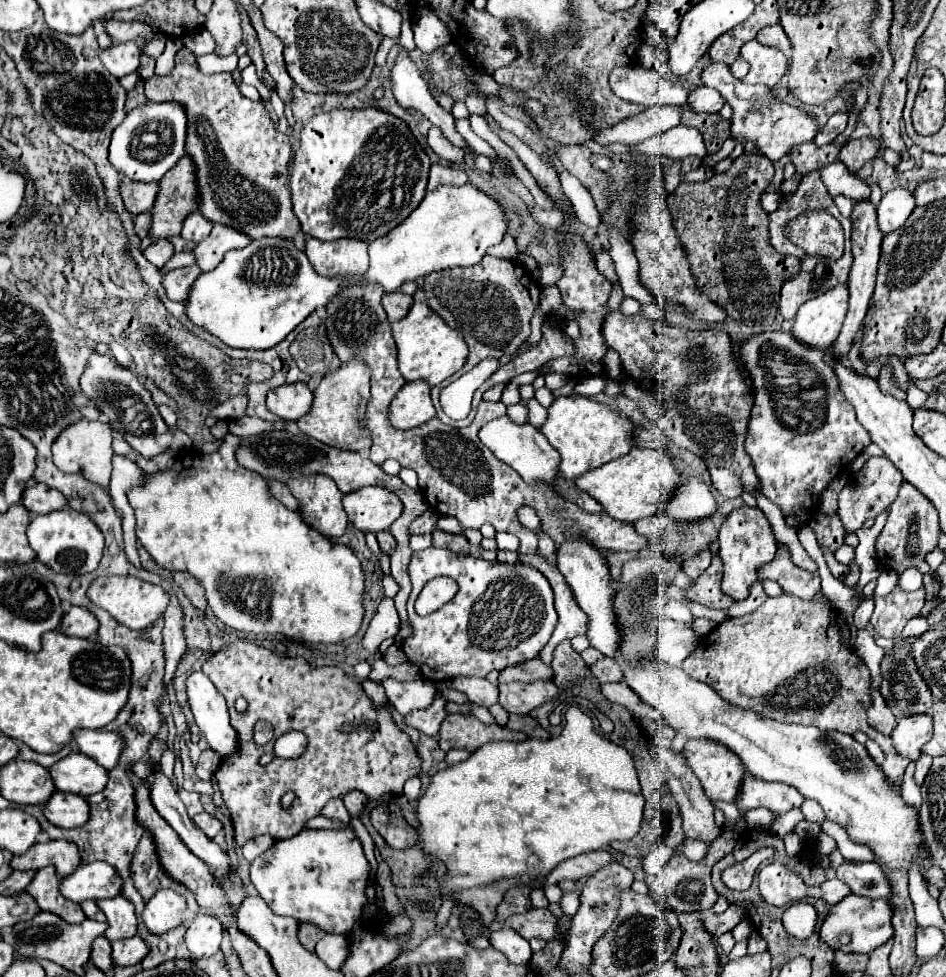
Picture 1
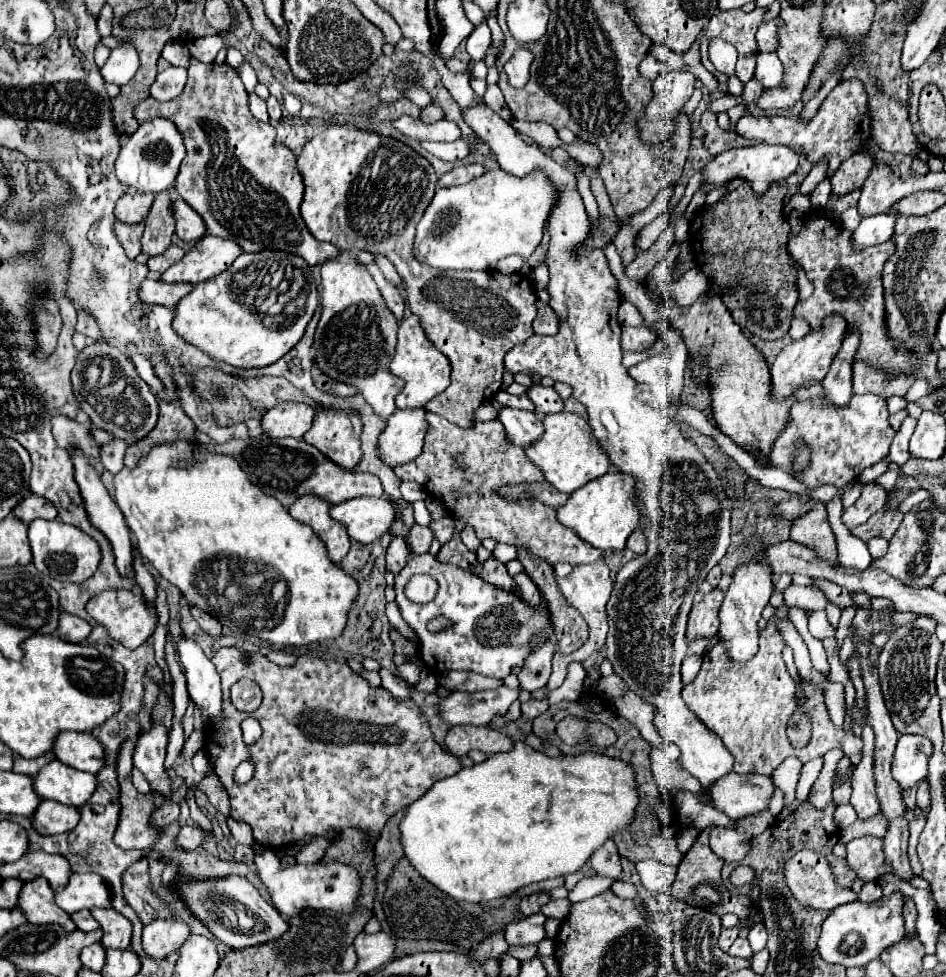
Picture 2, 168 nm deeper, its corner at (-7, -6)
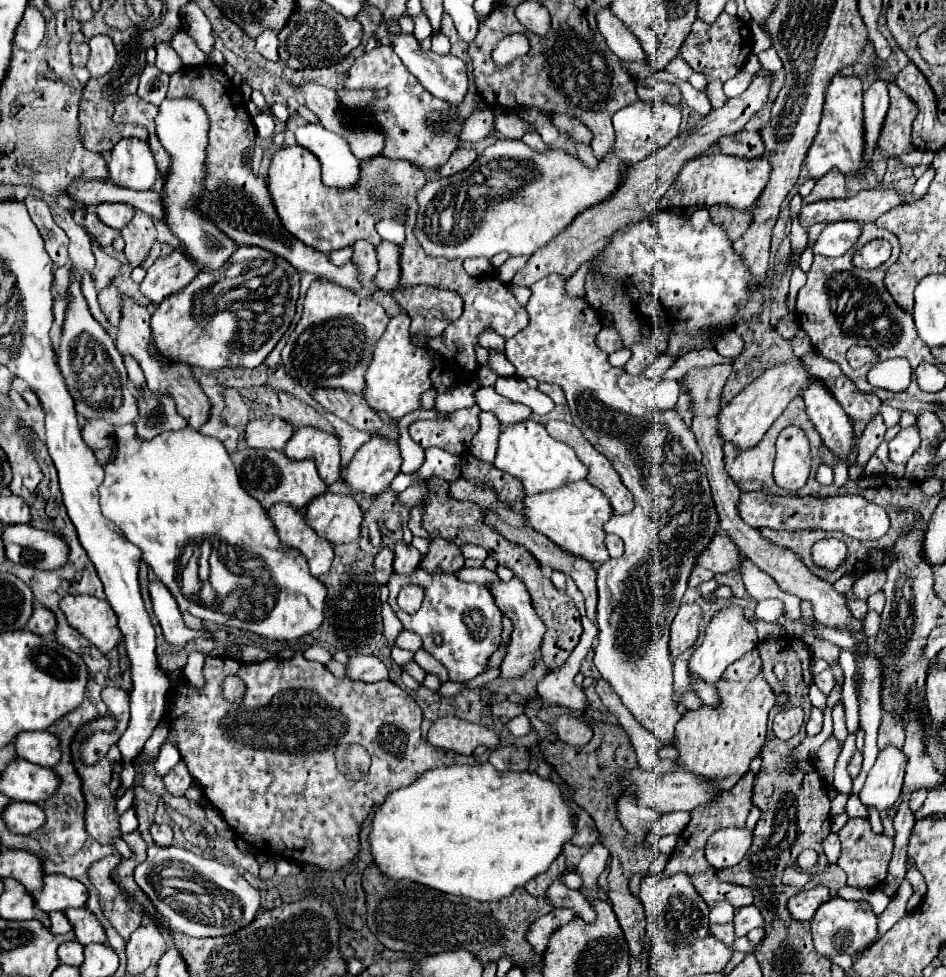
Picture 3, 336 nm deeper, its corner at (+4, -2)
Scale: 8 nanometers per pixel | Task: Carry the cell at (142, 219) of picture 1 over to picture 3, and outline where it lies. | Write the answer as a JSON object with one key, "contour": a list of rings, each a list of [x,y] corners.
{"contour":[[[95,208],[87,212],[87,216],[85,216],[85,226],[87,226],[87,230],[97,238],[97,242],[99,242],[103,248],[111,246],[111,244],[121,236],[119,230],[109,228],[109,226],[105,226],[105,224],[99,220],[99,216],[95,214]]]}

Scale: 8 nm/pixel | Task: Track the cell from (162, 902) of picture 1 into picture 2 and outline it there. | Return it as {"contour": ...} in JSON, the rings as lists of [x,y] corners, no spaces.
{"contour":[[[154,920],[144,926],[142,932],[142,948],[148,958],[164,960],[174,954],[184,940],[190,936],[190,928],[178,920]]]}

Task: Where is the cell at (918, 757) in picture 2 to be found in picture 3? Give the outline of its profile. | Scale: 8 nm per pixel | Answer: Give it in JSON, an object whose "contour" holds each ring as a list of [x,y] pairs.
{"contour":[[[883,748],[859,794],[861,802],[865,806],[875,806],[877,810],[891,808],[901,794],[907,760],[909,758],[901,748]]]}

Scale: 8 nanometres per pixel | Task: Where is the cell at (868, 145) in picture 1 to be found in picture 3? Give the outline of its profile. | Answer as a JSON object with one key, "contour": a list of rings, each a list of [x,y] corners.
{"contour":[[[833,168],[817,180],[815,188],[805,198],[805,202],[817,202],[817,200],[825,200],[825,198],[845,198],[845,196],[847,196],[845,176],[837,168]]]}

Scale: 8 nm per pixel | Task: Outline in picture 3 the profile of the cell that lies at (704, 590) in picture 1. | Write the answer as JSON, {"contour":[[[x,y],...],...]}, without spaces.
{"contour":[[[685,602],[679,608],[671,624],[671,640],[669,640],[669,650],[673,660],[697,642],[701,620],[703,620],[703,610],[697,602]]]}

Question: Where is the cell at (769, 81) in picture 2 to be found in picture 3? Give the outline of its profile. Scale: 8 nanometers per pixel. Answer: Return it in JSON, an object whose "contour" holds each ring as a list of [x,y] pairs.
{"contour":[[[773,48],[763,50],[761,54],[757,54],[757,58],[759,58],[759,62],[761,62],[761,66],[763,66],[765,70],[777,72],[777,70],[783,68],[783,64],[781,64],[781,60],[779,60],[779,56],[777,56],[777,52],[775,52]]]}

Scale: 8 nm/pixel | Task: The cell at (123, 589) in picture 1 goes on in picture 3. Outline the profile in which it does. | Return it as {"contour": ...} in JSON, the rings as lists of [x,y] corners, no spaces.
{"contour":[[[85,594],[65,596],[61,600],[61,610],[69,624],[89,642],[93,642],[101,652],[109,652],[119,644],[121,630],[117,628],[117,616],[113,608],[109,608],[107,600]]]}

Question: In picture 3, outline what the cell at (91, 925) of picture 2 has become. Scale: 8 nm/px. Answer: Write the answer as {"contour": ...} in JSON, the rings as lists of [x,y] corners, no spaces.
{"contour":[[[49,912],[49,916],[51,916],[51,932],[65,934],[65,932],[73,930],[73,926],[69,924],[69,920],[65,920],[63,912]]]}

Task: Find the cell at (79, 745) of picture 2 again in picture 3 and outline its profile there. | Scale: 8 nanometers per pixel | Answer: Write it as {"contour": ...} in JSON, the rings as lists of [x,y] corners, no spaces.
{"contour":[[[47,730],[41,732],[21,732],[15,740],[17,754],[33,764],[55,768],[61,760],[61,744],[57,736]]]}

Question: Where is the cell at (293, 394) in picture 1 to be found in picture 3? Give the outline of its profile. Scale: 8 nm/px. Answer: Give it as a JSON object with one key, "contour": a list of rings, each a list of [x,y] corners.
{"contour":[[[263,416],[251,420],[245,428],[245,440],[251,448],[283,450],[291,434],[293,434],[293,424],[285,424],[285,420],[277,416]]]}

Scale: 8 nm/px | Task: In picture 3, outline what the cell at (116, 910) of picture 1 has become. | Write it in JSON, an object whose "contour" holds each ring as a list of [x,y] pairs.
{"contour":[[[69,908],[65,910],[65,914],[73,922],[77,942],[81,942],[83,946],[91,942],[107,942],[105,928],[101,926],[101,922],[93,912],[89,912],[87,908]]]}

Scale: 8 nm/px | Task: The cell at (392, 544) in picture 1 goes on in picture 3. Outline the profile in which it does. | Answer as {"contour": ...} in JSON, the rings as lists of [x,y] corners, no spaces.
{"contour":[[[381,548],[381,552],[375,556],[373,568],[375,568],[377,582],[387,584],[389,576],[393,574],[393,550],[391,548]]]}

